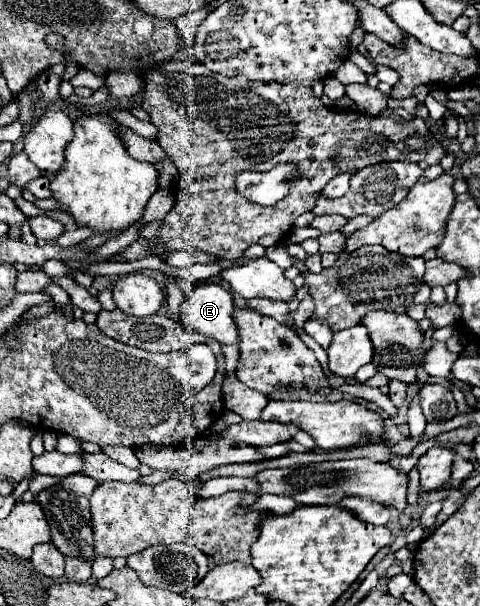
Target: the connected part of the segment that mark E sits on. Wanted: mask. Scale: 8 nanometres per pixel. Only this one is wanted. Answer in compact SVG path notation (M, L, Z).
M197 285L181 307L181 321L189 331L217 339L221 345L237 345L239 331L233 319L233 295L221 285Z

